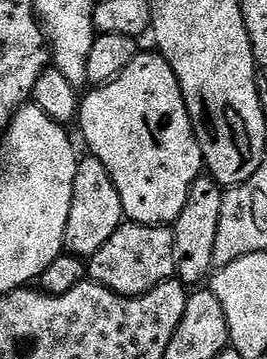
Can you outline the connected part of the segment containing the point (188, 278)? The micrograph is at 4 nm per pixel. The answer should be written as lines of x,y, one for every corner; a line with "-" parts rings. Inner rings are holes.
202,174
197,177
187,194
187,202
183,202
183,210
179,218
171,225
173,229
173,253
176,279
186,286
197,286
200,280
208,281
215,265
215,237
219,234
219,214
223,214
223,198
225,192
212,176

